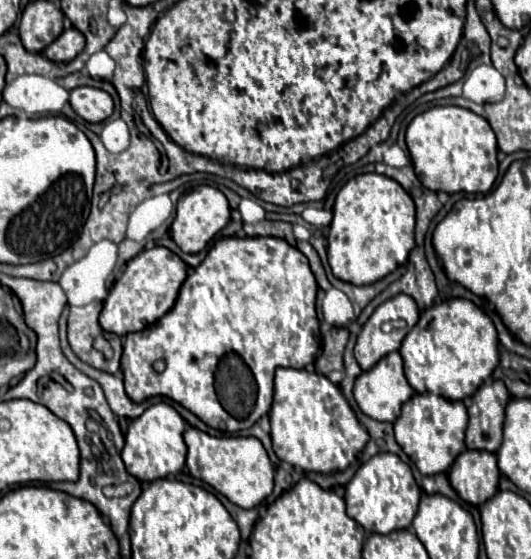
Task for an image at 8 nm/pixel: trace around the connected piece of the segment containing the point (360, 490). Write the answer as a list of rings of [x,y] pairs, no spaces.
[[[377,453],[363,463],[353,479],[345,485],[347,515],[363,525],[369,533],[387,535],[397,529],[407,529],[417,513],[421,487],[417,485],[411,467],[393,453]]]

